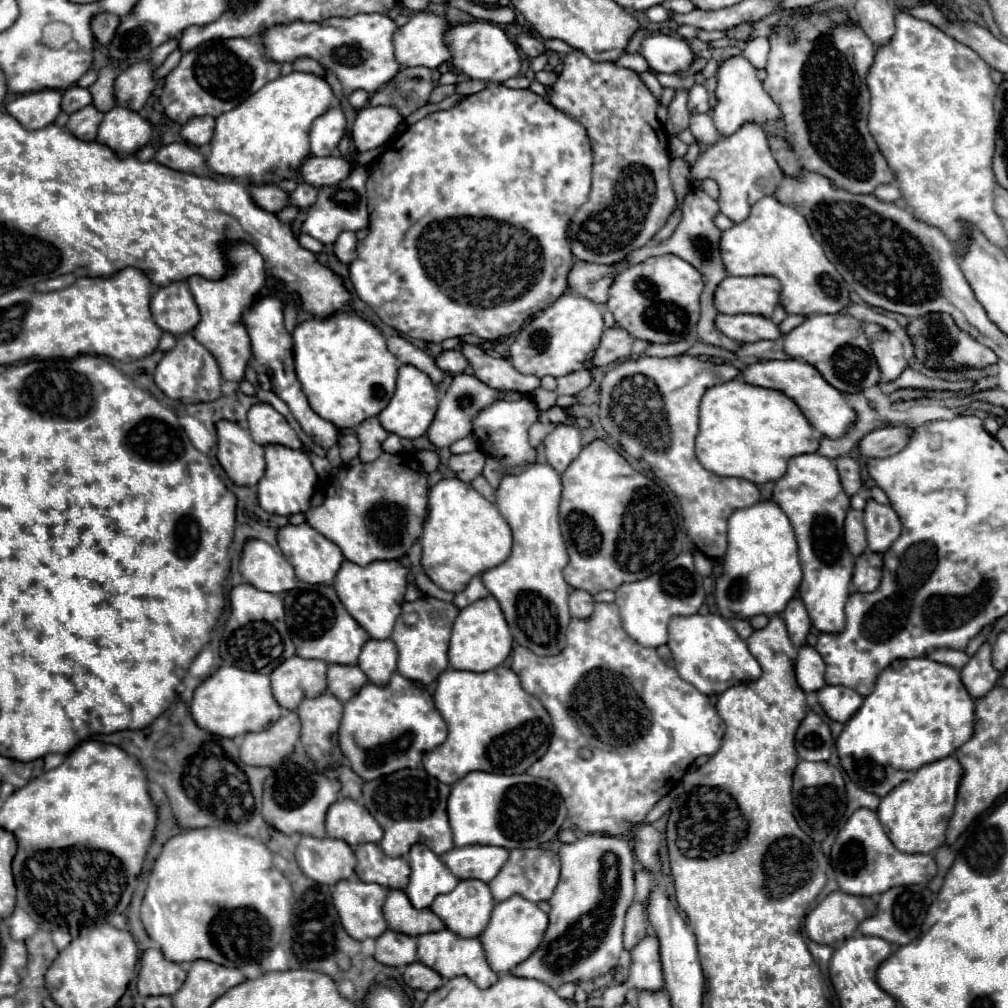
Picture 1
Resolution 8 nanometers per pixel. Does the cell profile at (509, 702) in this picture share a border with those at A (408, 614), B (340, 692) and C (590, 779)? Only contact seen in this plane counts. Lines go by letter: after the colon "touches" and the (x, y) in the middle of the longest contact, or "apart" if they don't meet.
A: touches (439, 675)
B: apart
C: touches (544, 708)

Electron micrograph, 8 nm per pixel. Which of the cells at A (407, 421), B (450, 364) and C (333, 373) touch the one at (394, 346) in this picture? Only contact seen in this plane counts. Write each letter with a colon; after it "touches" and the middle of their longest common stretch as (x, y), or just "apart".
A: touches (421, 370)
B: touches (438, 367)
C: touches (391, 352)

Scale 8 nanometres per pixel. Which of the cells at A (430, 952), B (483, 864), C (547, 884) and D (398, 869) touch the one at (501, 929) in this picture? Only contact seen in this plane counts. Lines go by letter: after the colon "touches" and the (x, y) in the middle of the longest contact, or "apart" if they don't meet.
A: touches (486, 957)
B: apart
C: touches (520, 896)
D: apart

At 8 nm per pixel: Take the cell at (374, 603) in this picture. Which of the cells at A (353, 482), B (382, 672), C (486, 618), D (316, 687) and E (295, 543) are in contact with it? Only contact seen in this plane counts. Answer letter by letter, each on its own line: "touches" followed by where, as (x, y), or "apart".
A: touches (371, 562)
B: touches (379, 639)
C: apart
D: apart
E: touches (337, 571)

